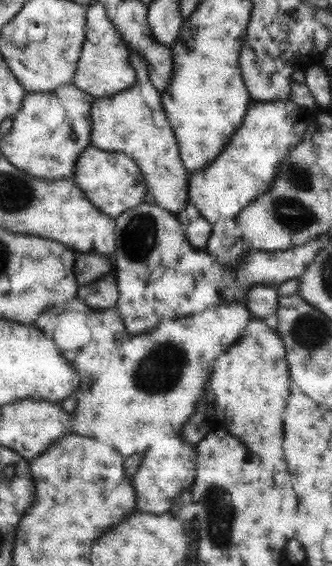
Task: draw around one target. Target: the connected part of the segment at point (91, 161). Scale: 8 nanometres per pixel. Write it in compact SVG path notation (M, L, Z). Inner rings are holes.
M90 144L76 159L71 180L75 181L91 205L114 219L126 210L148 202L143 173L124 152L104 151Z

